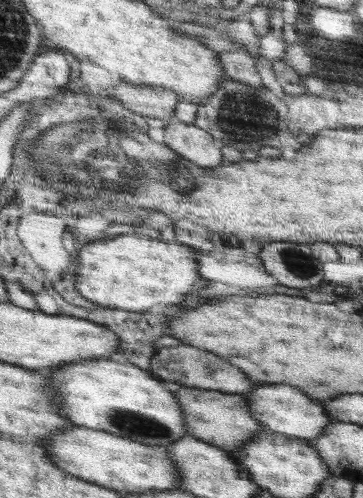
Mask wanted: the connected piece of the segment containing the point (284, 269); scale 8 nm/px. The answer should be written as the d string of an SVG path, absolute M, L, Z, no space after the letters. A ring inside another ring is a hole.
M273 242L259 256L283 286L307 288L317 286L324 278L323 263L313 256L308 244Z

